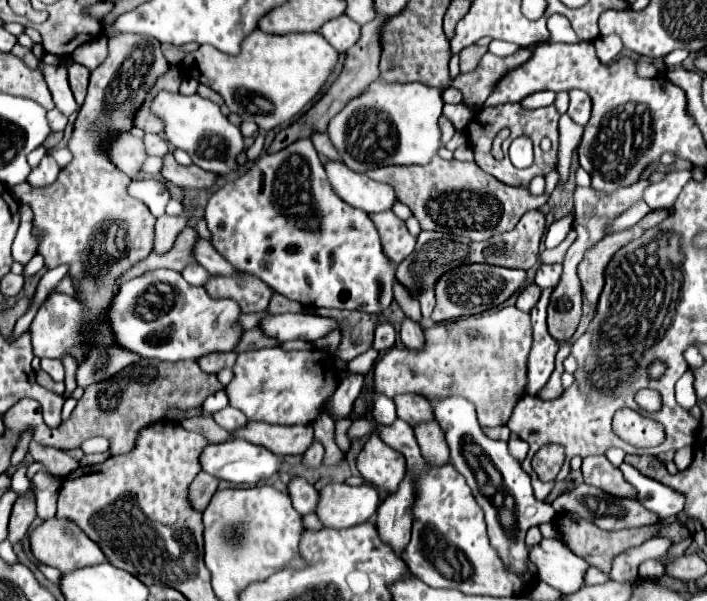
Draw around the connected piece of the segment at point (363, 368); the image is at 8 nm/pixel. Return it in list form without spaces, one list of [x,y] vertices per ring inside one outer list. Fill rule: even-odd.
[[[367,350],[365,354],[359,354],[359,358],[355,358],[355,360],[351,360],[349,362],[349,368],[351,368],[351,372],[369,372],[371,368],[373,368],[373,364],[375,364],[375,360],[377,360],[377,356],[379,356],[379,352],[377,350]]]

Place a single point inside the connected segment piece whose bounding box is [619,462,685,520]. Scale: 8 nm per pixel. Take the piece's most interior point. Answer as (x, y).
(665, 502)

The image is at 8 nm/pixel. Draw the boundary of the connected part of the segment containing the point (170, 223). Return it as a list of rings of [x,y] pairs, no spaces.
[[[185,206],[185,212],[181,216],[161,216],[155,224],[155,252],[165,252],[175,242],[177,234],[187,226],[189,222],[189,208]]]

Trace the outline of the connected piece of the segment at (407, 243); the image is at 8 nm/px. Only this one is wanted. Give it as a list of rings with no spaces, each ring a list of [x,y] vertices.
[[[391,210],[369,214],[369,218],[371,218],[371,222],[375,224],[375,228],[379,232],[383,254],[393,264],[399,264],[401,260],[405,260],[415,250],[415,240],[417,238],[413,238],[407,232],[405,222],[399,220]]]

